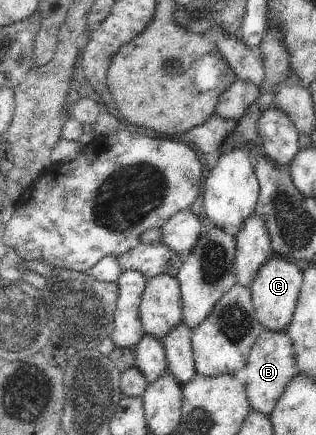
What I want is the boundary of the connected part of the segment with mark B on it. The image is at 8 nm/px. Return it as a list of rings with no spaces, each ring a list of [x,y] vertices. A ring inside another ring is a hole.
[[[262,329],[255,345],[250,351],[247,365],[240,369],[237,376],[245,386],[248,400],[253,412],[269,417],[285,388],[298,374],[297,360],[291,338],[287,332],[272,332]]]

